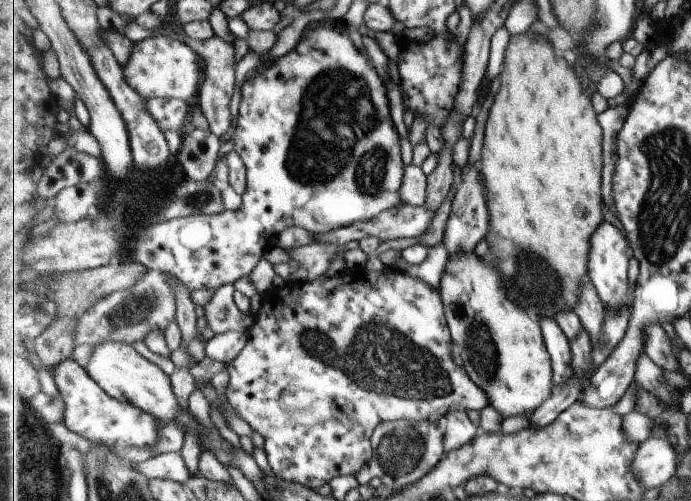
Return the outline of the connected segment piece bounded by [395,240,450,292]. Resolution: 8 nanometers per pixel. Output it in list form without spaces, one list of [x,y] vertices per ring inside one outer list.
[[[443,242],[427,248],[428,256],[420,265],[412,265],[400,258],[395,268],[407,273],[410,277],[420,278],[440,292],[443,271],[450,261],[450,252]]]

